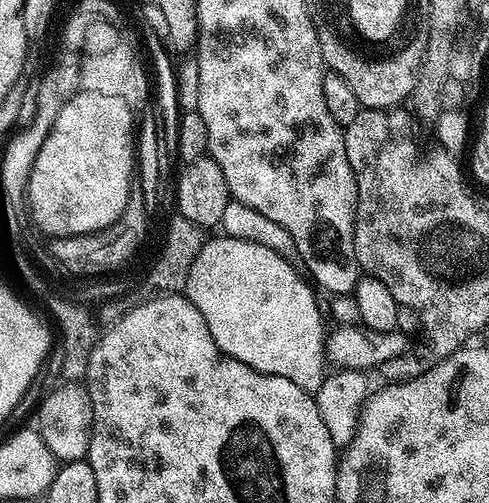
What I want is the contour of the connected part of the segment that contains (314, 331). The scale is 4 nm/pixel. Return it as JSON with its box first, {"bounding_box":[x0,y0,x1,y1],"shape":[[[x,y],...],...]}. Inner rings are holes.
{"bounding_box":[186,238,326,393],"shape":[[[209,238],[202,243],[190,266],[186,298],[196,306],[198,313],[202,313],[210,329],[210,337],[214,337],[227,355],[250,365],[250,369],[286,377],[303,391],[315,393],[326,376],[326,328],[313,284],[299,270],[296,272],[291,267],[292,263],[274,249],[254,241],[221,238]]]}

